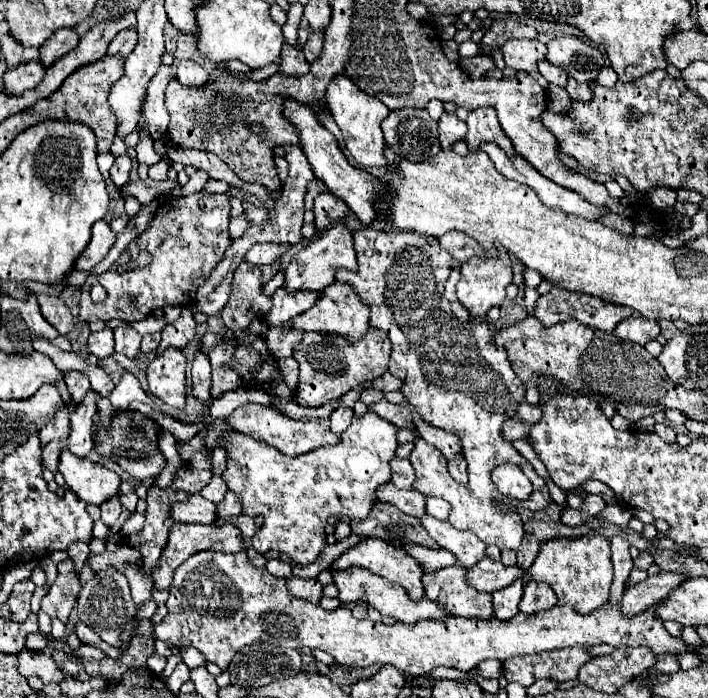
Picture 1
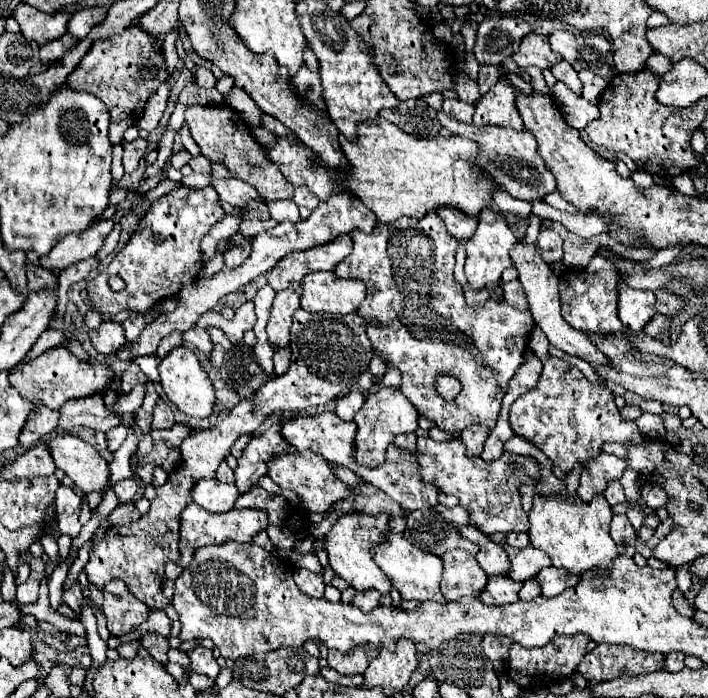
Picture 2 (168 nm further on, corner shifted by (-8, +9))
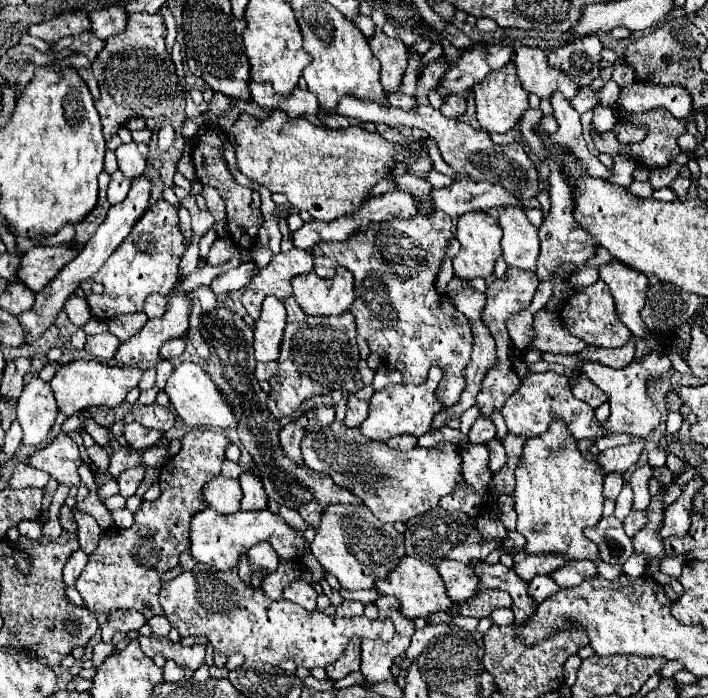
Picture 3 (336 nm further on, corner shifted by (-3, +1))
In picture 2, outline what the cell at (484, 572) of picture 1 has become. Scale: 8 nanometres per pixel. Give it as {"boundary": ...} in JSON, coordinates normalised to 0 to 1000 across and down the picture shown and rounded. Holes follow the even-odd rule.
{"boundary":[[[715,779],[712,788],[720,799],[720,814],[718,814],[715,825],[723,831],[743,834],[743,831],[754,828],[768,811],[777,811],[777,799],[771,797],[771,791],[766,791],[754,782],[743,782],[743,785],[732,788],[732,785],[723,785]]]}

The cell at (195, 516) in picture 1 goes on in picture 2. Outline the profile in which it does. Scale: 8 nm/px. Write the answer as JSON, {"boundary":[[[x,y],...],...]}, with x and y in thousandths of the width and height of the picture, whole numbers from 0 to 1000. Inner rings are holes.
{"boundary":[[[302,685],[282,688],[271,699],[271,719],[285,725],[294,734],[314,736],[331,728],[331,719],[336,713],[336,702],[331,693],[314,693]]]}

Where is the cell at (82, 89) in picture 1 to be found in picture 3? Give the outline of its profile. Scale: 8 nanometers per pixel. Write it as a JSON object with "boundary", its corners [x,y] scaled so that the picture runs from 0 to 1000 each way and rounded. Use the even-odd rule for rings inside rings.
{"boundary":[[[185,20],[179,46],[151,54],[148,69],[131,86],[131,106],[140,115],[143,129],[134,155],[143,166],[148,201],[157,201],[182,169],[199,166],[210,172],[242,158],[253,112],[242,77],[236,77],[233,69],[233,49],[236,43],[227,20]]]}

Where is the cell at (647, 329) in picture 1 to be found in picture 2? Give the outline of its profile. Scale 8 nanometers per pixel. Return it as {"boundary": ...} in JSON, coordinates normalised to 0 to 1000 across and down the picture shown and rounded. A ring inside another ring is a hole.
{"boundary":[[[876,401],[873,407],[876,407],[876,430],[873,430],[876,458],[887,467],[887,473],[904,476],[927,453],[924,421],[918,415],[907,418],[893,415],[881,407],[881,401]]]}

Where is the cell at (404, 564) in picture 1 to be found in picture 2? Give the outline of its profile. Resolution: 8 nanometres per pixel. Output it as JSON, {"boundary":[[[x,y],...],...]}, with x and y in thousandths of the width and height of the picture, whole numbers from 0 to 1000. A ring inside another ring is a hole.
{"boundary":[[[545,765],[540,771],[540,777],[525,785],[525,799],[548,822],[556,842],[565,848],[565,854],[571,860],[588,860],[588,862],[602,862],[602,860],[621,862],[621,860],[627,860],[627,854],[621,848],[624,799],[582,782],[568,765]]]}

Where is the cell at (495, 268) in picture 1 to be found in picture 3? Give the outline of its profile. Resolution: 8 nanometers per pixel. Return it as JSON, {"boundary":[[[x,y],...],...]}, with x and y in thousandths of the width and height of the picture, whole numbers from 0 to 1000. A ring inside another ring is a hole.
{"boundary":[[[660,304],[645,318],[643,341],[651,347],[651,358],[640,370],[643,393],[654,401],[694,395],[696,384],[699,384],[699,372],[708,367],[708,350],[705,350],[708,347],[708,327],[705,327],[702,312],[691,304]]]}

